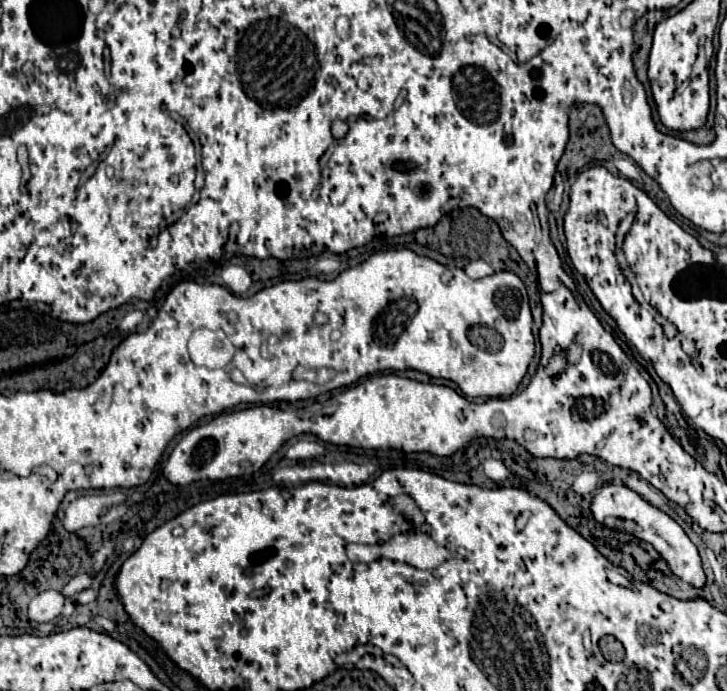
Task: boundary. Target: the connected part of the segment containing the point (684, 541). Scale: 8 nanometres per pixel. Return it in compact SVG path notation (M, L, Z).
M604 483L592 497L590 511L594 519L610 529L616 529L616 525L622 525L622 529L642 541L654 546L660 553L660 557L668 563L670 571L680 577L682 581L688 581L694 587L704 587L706 575L702 567L701 557L696 546L689 539L684 529L672 517L668 517L664 511L652 507L646 499L642 499L636 491L628 489L626 485L614 485Z

